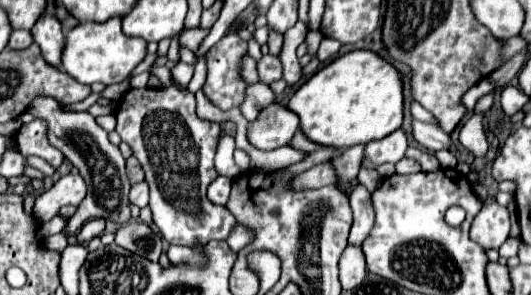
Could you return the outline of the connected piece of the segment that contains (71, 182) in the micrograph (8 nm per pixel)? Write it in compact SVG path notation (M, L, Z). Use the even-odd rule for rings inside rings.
M68 173L60 177L52 189L44 191L36 197L36 205L33 208L33 215L39 223L50 221L60 208L68 205L80 205L86 197L86 183L80 175Z

